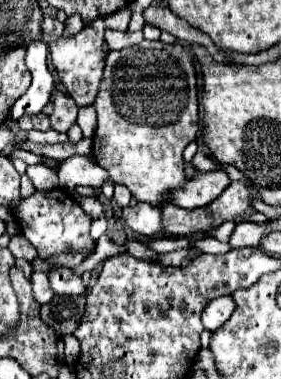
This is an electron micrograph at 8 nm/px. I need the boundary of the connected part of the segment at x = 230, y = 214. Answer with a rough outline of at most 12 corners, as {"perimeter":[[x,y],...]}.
{"perimeter":[[229,187],[193,213],[163,205],[163,233],[207,233],[251,207],[251,187]]}

